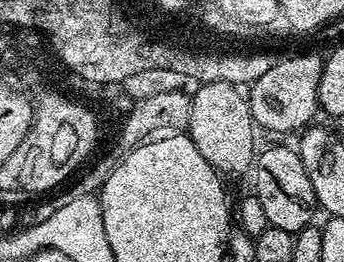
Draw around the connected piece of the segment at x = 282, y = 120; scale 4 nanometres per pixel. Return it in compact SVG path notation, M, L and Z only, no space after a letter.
M298 53L295 57L282 57L278 62L267 64L265 74L248 89L252 119L259 130L297 134L317 118L314 116L319 116L318 88L322 62L323 58L314 53Z

